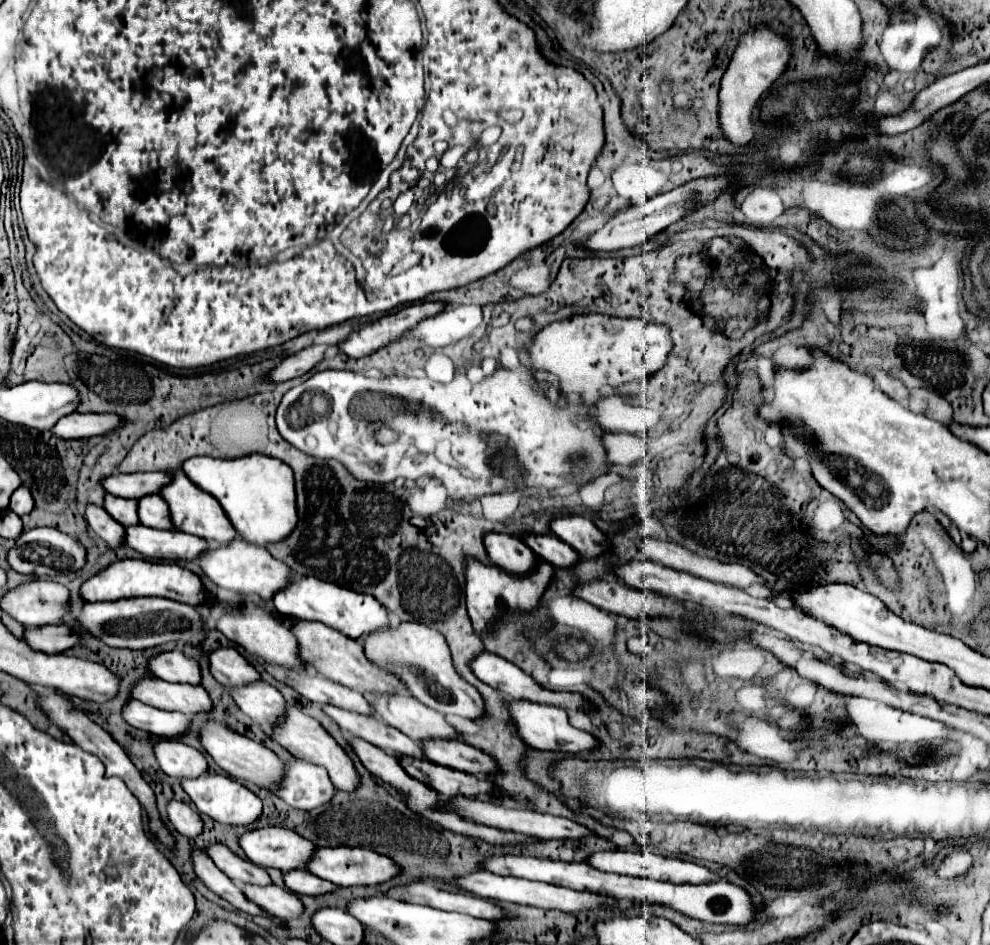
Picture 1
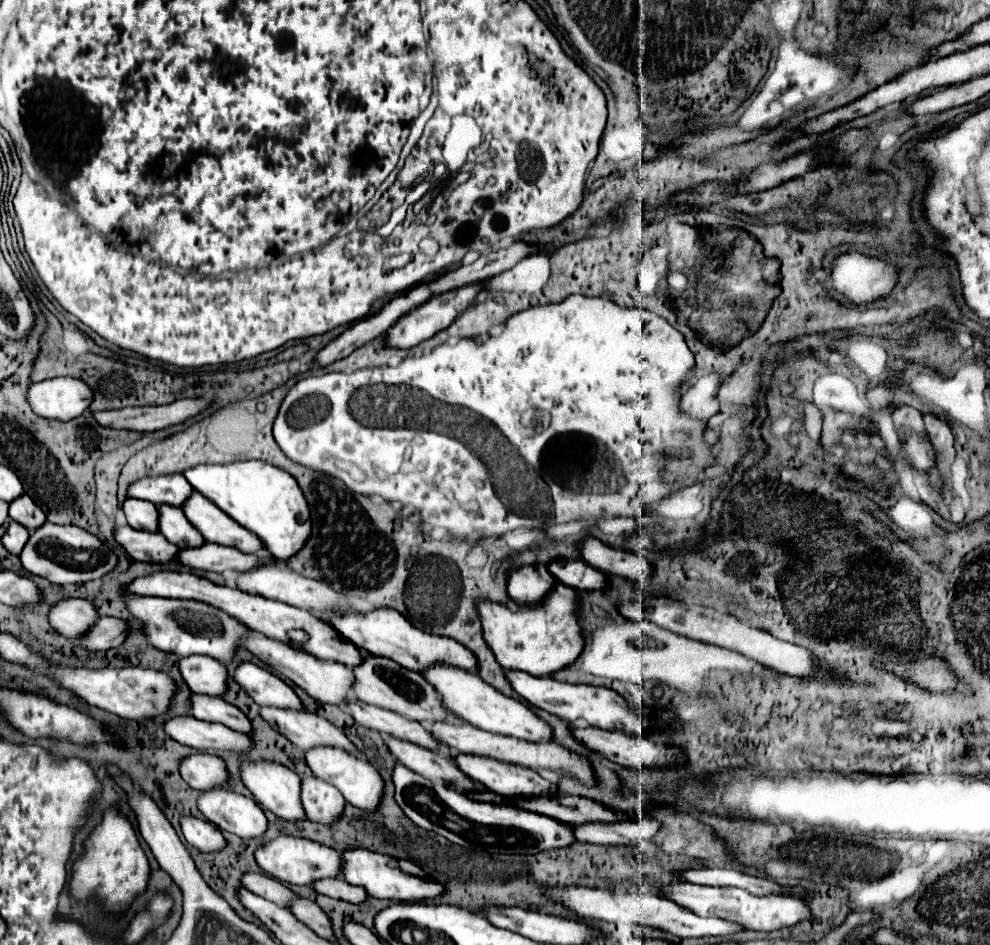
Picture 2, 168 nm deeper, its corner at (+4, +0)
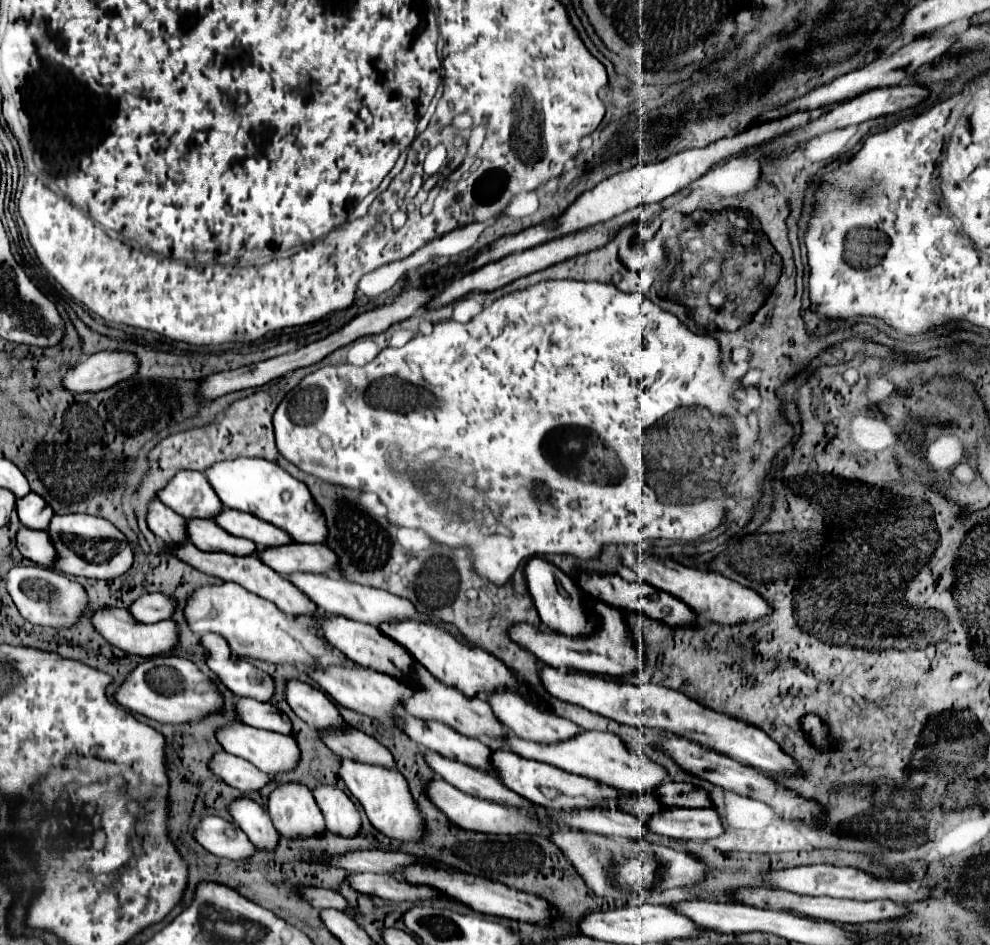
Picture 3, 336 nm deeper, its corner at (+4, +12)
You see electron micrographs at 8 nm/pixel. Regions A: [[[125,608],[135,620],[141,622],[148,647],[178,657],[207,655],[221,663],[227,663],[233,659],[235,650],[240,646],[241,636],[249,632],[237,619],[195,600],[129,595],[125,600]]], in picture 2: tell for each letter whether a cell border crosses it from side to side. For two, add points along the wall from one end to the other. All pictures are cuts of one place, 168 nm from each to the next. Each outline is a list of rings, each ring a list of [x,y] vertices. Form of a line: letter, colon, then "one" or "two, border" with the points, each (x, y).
A: one

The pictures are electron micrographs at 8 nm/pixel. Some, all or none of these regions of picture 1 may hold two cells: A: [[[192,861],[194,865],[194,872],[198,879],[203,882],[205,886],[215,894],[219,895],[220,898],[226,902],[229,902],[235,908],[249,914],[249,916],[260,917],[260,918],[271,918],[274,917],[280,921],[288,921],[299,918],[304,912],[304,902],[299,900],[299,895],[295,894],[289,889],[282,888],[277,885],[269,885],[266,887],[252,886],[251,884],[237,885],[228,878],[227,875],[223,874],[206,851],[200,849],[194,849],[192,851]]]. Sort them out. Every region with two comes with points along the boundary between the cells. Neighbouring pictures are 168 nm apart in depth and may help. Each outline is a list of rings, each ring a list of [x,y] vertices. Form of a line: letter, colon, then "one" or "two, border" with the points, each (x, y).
A: two, border (240, 885), (242, 892), (250, 900), (265, 909), (272, 916)

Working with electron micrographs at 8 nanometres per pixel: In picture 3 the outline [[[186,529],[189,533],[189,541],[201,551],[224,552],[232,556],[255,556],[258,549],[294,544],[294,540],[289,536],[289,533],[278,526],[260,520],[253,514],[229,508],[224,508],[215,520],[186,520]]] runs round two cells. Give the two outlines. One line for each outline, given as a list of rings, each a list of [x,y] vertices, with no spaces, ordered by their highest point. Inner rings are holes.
[[[224,508],[214,521],[233,536],[253,541],[258,549],[294,544],[288,532],[247,512]]]
[[[186,520],[189,541],[204,552],[224,552],[232,556],[255,556],[257,544],[247,538],[233,536],[214,520]]]

